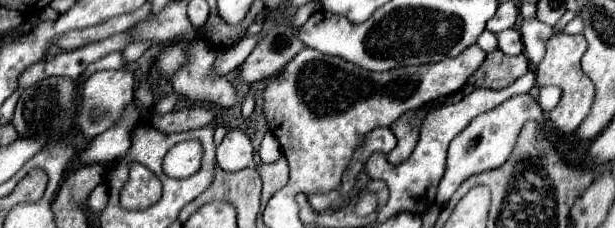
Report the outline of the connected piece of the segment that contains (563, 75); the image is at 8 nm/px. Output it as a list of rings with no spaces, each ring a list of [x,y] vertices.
[[[555,34],[549,42],[547,42],[547,54],[543,58],[543,62],[537,66],[537,86],[559,86],[563,90],[561,94],[561,102],[551,110],[549,118],[553,122],[553,126],[561,132],[561,134],[571,134],[577,130],[577,126],[581,124],[581,120],[589,114],[591,108],[591,100],[593,100],[593,84],[589,80],[589,76],[581,70],[581,56],[587,50],[587,42],[583,34]]]

